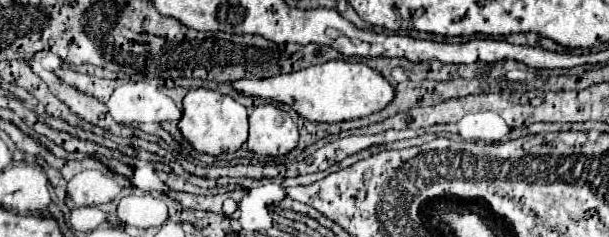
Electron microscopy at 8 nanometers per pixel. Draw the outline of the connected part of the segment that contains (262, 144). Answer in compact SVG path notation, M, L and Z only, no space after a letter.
M264 104L250 114L248 148L262 156L288 154L298 144L298 128L288 112Z

